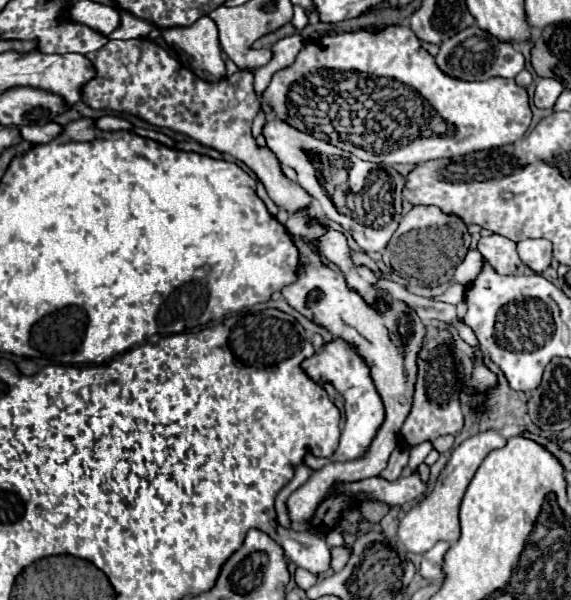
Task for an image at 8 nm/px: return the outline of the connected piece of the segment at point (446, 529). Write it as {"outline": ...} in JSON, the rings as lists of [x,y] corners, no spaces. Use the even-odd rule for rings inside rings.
{"outline":[[[488,430],[488,432],[480,432],[476,436],[466,438],[460,446],[456,446],[452,450],[452,456],[450,456],[446,468],[442,470],[442,474],[436,482],[436,488],[418,506],[414,506],[402,518],[400,526],[398,526],[398,540],[406,553],[424,554],[428,548],[432,548],[440,540],[456,542],[460,538],[458,506],[462,502],[462,496],[464,496],[470,480],[474,478],[474,472],[478,470],[482,460],[488,456],[488,452],[502,448],[504,444],[506,444],[506,438],[502,438],[494,430]]]}

